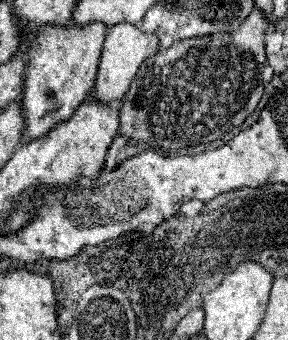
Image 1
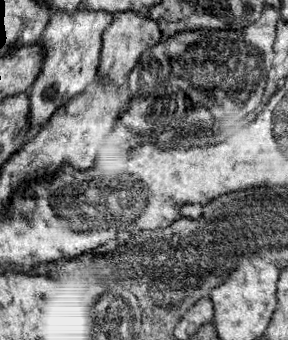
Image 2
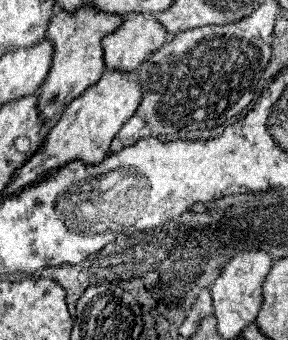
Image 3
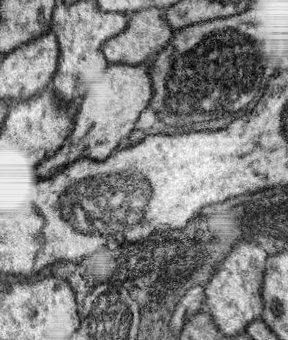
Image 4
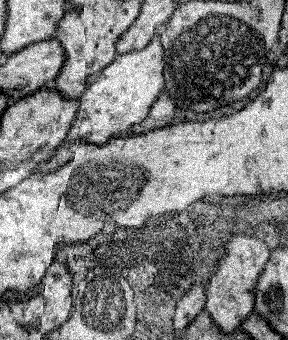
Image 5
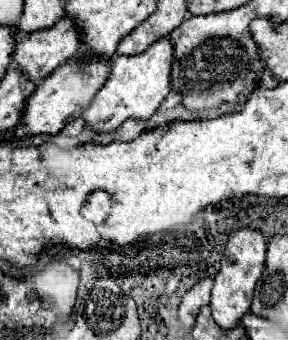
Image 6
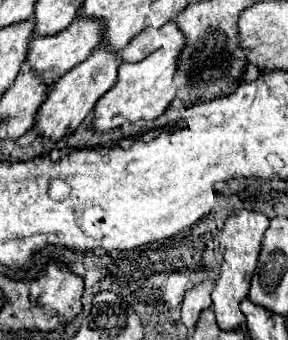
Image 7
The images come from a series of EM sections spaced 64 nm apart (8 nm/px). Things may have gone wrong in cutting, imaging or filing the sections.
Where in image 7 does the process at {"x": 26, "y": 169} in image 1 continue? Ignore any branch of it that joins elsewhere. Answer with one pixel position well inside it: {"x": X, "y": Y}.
{"x": 146, "y": 87}

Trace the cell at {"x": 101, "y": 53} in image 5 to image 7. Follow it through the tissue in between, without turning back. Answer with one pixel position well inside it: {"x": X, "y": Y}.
{"x": 126, "y": 7}

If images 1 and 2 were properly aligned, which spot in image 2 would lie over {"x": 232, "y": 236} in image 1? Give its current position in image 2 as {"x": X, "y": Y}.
{"x": 230, "y": 234}

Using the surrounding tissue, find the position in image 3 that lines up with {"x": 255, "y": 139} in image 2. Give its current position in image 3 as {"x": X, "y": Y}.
{"x": 249, "y": 138}

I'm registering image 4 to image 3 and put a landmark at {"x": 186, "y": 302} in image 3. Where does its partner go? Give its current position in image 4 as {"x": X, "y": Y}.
{"x": 174, "y": 301}

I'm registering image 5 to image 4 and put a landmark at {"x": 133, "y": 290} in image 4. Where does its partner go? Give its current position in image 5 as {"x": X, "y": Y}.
{"x": 130, "y": 278}

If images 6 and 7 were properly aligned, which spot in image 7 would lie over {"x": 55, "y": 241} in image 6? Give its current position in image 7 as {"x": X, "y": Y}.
{"x": 57, "y": 253}

